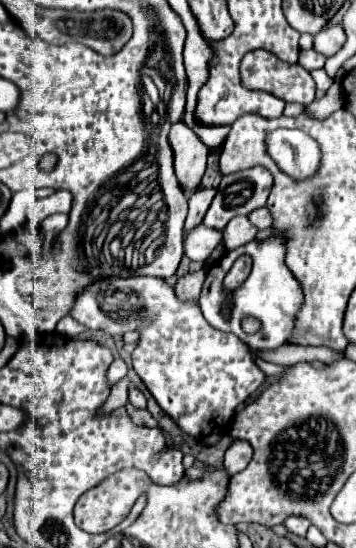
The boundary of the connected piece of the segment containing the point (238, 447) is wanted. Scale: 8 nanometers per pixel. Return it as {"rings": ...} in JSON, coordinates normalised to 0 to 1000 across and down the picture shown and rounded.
{"rings":[[[657,803],[629,832],[629,854],[646,865],[663,865],[697,850],[708,836],[708,814],[691,803]]]}

